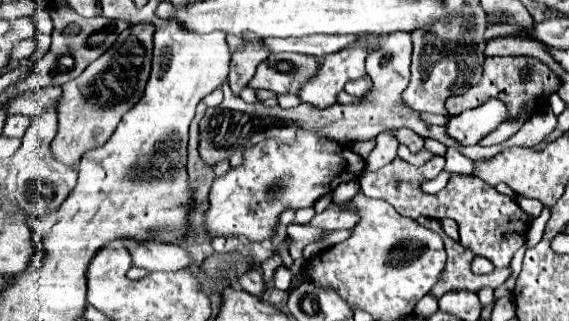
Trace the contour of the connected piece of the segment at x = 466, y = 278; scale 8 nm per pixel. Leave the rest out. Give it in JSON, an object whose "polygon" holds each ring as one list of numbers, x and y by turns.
{"polygon":[[439,230,443,242,445,242,445,252,447,252,447,266,443,268,443,274,439,274,439,282,433,286,431,294,435,298,441,298,445,292,451,290,471,290,479,292,483,286,497,288,501,286,509,276,511,276,511,266,507,268,495,268,491,274,485,276,475,276,471,272,471,260,475,258,471,250,449,238]]}

